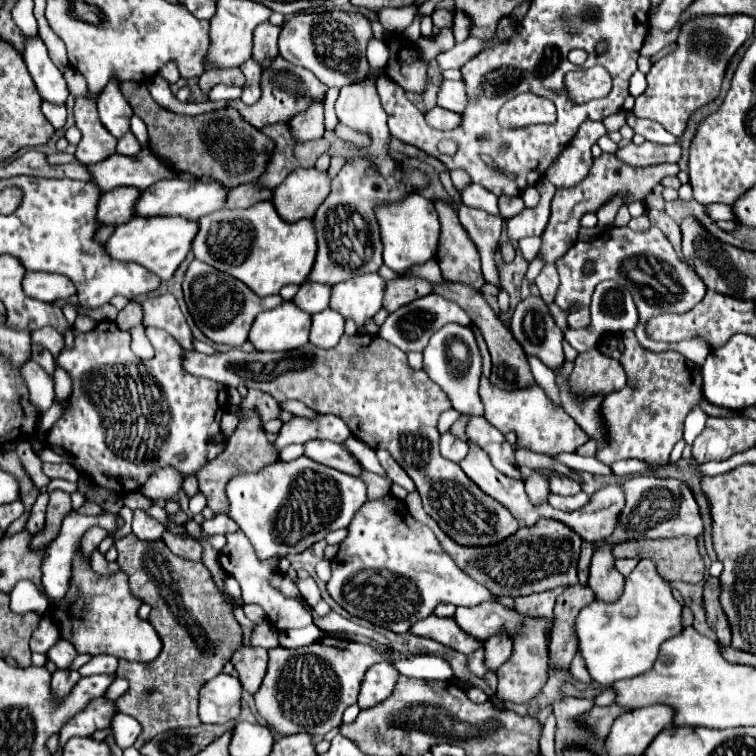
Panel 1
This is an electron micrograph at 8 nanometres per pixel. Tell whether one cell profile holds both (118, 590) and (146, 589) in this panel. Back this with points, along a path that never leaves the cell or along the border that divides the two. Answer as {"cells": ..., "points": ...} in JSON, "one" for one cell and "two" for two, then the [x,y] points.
{"cells":"two","points":[[120,570],[123,570],[129,576],[129,585],[131,591],[138,598],[140,598],[140,600],[143,603]]}

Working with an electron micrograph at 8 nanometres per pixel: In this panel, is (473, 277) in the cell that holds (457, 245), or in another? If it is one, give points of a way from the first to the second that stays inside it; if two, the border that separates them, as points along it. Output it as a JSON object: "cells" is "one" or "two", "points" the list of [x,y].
{"cells":"one","points":[[460,262]]}

